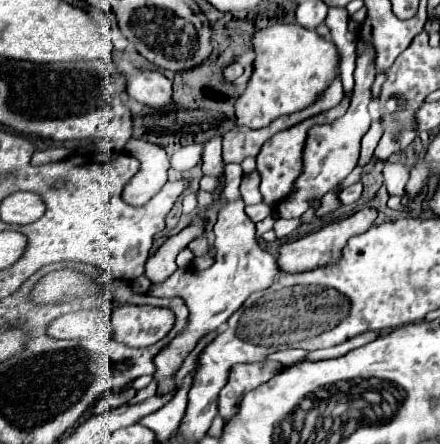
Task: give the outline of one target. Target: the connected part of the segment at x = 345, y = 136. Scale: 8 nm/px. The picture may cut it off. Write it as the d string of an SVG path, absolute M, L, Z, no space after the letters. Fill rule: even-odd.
M358 41L356 45L356 69L354 69L354 97L350 101L350 109L346 111L344 117L336 119L334 123L328 125L316 125L308 133L308 141L304 147L304 171L294 183L294 191L278 205L278 213L284 219L294 219L302 217L304 211L310 207L310 199L316 199L314 205L320 203L322 195L326 195L330 189L336 189L338 183L356 167L358 157L360 157L360 141L364 133L370 127L370 113L368 113L368 103L372 99L370 87L376 77L376 63L374 63L374 47L366 41Z

